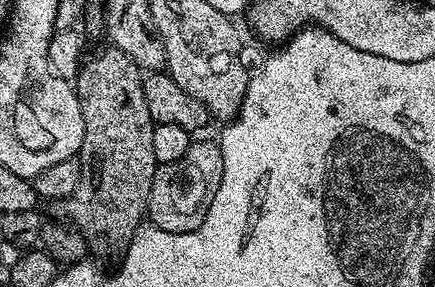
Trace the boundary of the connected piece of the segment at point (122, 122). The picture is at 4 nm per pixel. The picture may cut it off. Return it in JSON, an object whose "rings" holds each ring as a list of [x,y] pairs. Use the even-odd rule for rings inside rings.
{"rings":[[[106,45],[99,55],[91,59],[89,56],[78,71],[76,90],[84,117],[84,141],[80,152],[82,176],[72,197],[56,199],[49,204],[49,218],[79,231],[93,254],[95,251],[98,255],[121,256],[148,215],[146,206],[159,164],[156,153],[152,153],[152,133],[156,124],[148,113],[148,101],[144,101],[143,78],[143,72],[132,61],[132,57],[113,45]]]}

